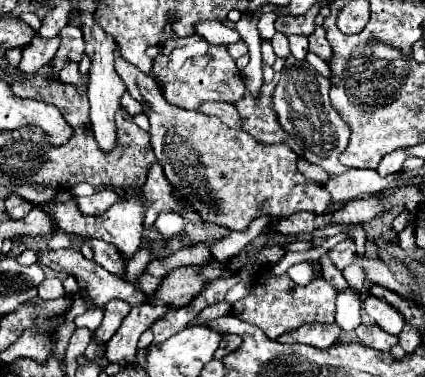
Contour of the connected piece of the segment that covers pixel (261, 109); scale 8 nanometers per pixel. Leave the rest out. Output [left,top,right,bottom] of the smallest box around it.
[233,74,289,144]

